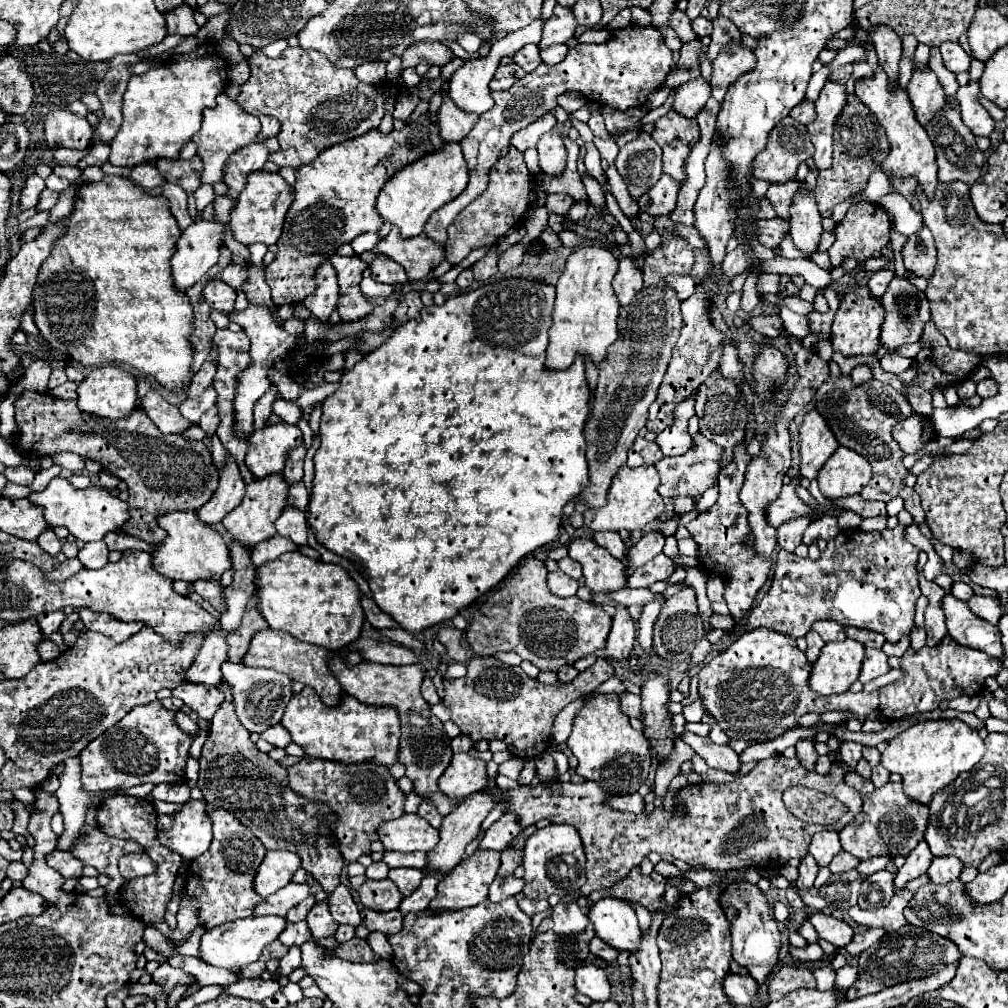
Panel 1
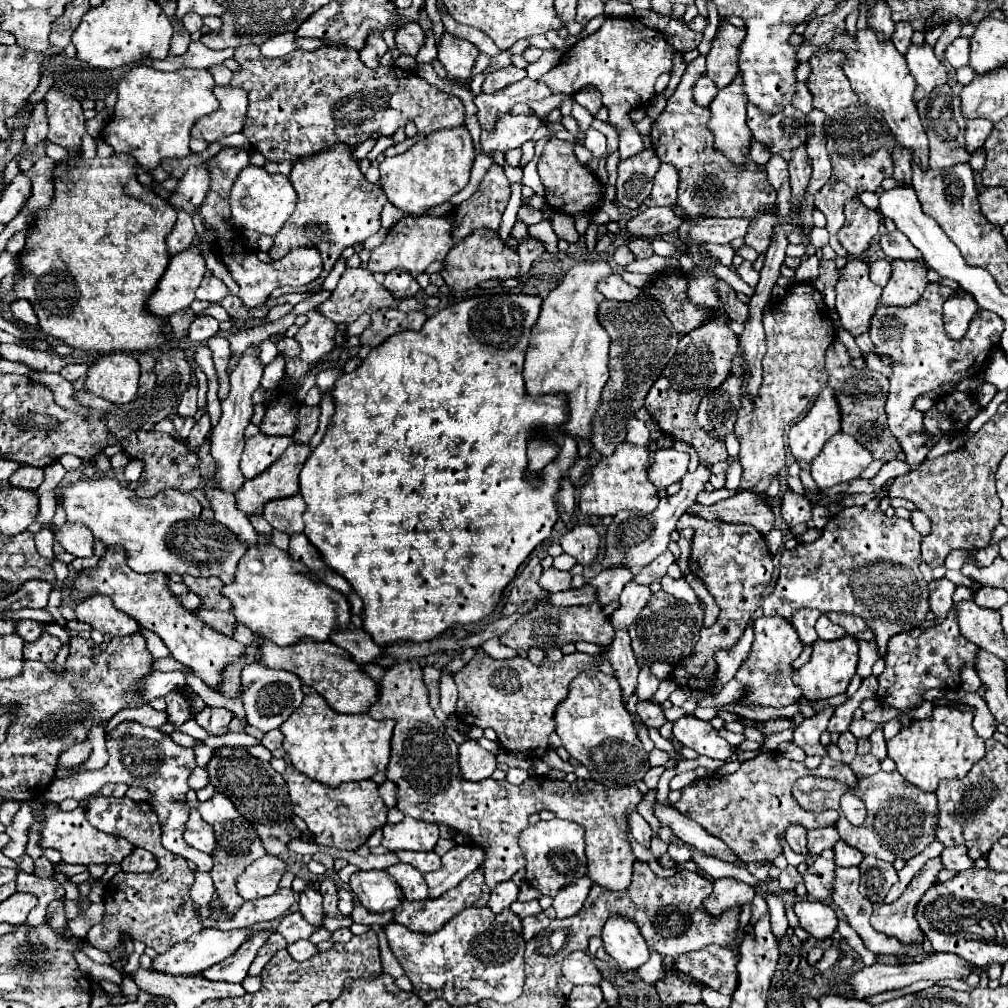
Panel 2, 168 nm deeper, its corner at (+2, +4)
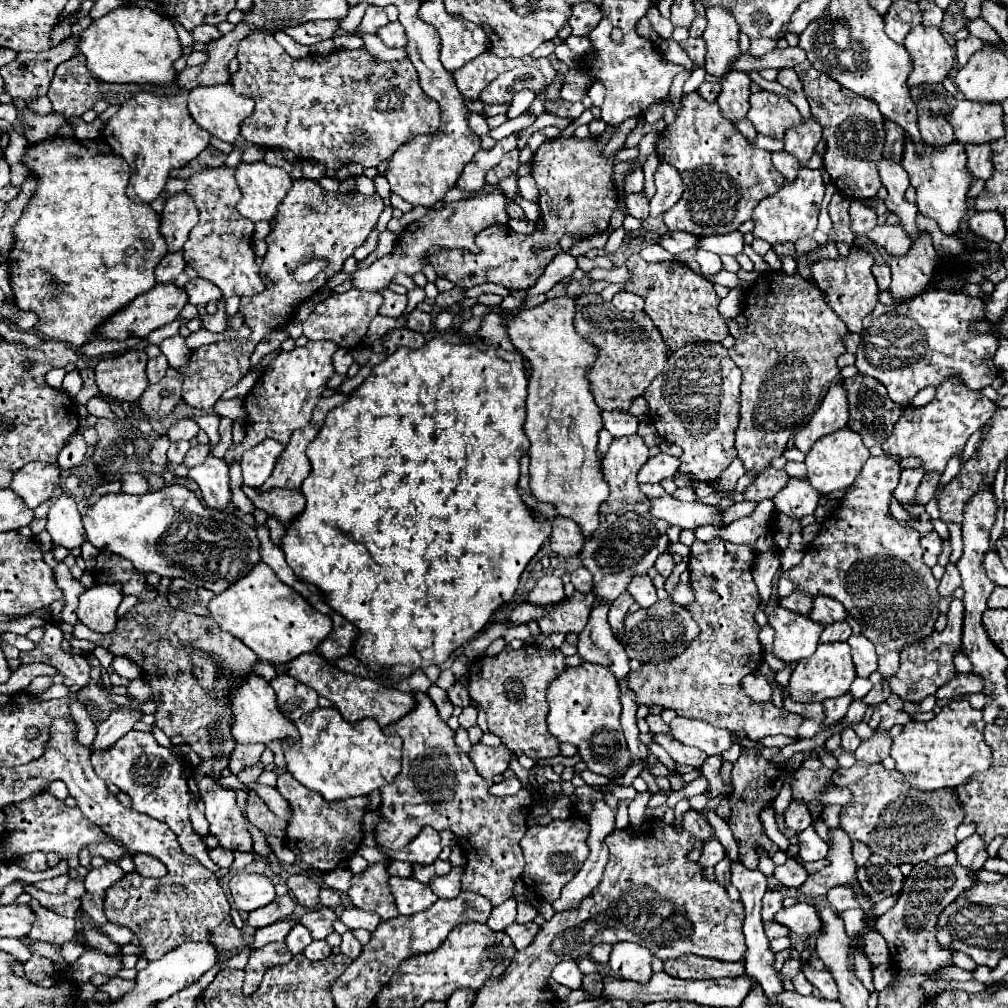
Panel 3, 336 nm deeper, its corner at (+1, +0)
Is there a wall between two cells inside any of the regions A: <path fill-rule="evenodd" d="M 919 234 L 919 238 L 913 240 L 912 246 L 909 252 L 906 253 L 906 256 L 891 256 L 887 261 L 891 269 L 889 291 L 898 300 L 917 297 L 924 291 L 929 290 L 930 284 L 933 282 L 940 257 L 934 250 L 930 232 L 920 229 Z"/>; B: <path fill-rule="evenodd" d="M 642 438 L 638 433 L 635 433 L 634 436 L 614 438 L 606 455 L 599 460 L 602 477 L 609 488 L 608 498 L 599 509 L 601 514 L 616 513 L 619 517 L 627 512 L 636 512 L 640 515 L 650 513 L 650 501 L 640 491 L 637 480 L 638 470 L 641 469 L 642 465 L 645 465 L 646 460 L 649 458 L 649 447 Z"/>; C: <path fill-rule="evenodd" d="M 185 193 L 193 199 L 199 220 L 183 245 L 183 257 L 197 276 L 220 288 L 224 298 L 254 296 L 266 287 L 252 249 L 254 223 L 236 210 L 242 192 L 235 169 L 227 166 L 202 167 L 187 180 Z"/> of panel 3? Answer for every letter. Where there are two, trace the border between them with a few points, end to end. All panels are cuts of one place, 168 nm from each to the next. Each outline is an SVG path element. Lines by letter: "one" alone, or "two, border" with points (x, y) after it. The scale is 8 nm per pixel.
A: one
B: one
C: one

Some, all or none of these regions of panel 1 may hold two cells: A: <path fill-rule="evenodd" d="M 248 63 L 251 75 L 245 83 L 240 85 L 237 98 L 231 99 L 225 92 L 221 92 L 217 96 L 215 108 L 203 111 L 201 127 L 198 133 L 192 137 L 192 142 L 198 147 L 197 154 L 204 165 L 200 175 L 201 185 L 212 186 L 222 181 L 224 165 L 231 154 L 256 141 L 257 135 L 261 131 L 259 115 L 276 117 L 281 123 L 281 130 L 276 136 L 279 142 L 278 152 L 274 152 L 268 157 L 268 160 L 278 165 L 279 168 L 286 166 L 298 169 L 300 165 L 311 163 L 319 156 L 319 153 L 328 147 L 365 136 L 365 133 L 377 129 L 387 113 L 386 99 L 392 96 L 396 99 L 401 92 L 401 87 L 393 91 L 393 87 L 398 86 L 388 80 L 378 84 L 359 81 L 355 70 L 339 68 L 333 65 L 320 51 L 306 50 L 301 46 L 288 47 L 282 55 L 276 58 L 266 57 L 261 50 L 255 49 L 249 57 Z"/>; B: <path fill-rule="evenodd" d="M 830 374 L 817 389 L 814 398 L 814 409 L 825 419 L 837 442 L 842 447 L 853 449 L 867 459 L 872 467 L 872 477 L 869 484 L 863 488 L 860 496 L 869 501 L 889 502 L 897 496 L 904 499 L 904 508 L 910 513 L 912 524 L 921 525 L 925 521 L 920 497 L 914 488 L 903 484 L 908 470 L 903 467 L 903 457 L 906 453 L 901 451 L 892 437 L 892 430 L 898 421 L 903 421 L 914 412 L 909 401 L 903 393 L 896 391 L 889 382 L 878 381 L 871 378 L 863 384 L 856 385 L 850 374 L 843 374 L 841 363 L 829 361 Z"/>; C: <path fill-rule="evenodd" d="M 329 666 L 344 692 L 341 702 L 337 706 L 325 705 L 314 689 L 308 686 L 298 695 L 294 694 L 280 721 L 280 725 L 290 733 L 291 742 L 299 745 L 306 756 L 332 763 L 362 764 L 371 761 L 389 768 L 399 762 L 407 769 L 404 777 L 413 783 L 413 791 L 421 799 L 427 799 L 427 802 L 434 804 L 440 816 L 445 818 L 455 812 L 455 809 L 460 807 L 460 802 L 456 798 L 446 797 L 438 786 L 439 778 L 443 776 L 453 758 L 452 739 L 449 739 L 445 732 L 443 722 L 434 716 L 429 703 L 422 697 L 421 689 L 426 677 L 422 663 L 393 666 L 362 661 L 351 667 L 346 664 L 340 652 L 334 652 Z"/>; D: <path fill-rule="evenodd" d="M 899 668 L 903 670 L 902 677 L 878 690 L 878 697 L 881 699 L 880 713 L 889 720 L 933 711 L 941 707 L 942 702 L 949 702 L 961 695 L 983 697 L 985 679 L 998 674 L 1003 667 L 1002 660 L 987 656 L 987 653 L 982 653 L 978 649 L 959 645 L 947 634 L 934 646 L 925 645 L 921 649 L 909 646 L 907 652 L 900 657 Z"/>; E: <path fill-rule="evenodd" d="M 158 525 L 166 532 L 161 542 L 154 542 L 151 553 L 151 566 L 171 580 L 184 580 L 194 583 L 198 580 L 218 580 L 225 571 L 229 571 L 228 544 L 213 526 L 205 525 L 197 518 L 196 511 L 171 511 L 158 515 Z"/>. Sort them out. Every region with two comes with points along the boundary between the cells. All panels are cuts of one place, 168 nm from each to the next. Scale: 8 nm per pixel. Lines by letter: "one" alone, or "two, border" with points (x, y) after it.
A: two, border (235, 100), (250, 114), (258, 116)
B: one
C: two, border (344, 694), (361, 703), (373, 706), (387, 705), (395, 710), (400, 726), (397, 761)
D: one
E: one

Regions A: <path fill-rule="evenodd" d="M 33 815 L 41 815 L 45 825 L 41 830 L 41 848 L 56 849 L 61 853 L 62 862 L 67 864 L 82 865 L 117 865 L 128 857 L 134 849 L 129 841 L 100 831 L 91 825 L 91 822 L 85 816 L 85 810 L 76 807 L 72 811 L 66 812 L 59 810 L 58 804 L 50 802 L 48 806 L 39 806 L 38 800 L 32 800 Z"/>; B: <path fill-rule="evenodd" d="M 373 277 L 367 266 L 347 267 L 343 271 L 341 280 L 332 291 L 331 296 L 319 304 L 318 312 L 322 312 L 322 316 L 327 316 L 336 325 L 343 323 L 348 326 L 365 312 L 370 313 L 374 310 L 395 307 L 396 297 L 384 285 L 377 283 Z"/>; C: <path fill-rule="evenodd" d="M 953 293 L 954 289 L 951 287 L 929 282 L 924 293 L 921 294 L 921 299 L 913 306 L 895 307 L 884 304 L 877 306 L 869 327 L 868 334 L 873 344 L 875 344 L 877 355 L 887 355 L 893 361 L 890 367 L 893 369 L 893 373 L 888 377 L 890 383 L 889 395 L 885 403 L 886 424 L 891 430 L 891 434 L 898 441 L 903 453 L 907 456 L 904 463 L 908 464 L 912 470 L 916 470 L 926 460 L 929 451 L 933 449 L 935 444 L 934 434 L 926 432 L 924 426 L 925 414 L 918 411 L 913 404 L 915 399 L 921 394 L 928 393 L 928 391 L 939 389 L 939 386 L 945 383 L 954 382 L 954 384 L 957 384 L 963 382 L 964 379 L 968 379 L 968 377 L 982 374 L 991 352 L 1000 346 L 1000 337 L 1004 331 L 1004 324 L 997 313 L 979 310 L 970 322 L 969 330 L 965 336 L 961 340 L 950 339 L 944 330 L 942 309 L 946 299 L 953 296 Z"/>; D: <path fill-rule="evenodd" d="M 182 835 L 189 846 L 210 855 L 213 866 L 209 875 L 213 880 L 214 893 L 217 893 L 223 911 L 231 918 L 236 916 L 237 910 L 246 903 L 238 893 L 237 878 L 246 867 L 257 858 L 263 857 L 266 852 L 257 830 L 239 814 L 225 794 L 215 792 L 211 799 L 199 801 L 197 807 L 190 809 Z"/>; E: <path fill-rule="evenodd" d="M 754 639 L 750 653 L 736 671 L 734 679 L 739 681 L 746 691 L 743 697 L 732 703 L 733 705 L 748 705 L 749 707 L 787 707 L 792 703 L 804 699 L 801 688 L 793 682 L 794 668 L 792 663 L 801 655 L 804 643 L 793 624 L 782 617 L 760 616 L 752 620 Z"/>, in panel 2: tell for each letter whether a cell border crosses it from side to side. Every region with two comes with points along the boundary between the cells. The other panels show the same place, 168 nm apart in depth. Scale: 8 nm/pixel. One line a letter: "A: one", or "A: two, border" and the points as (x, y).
A: one
B: one
C: one
D: two, border (193, 808), (213, 830), (215, 847), (210, 856)
E: one

